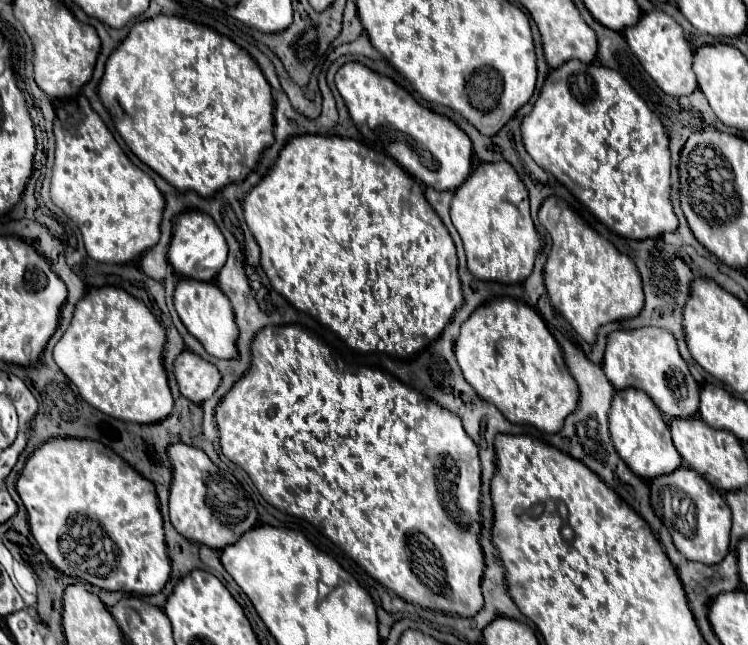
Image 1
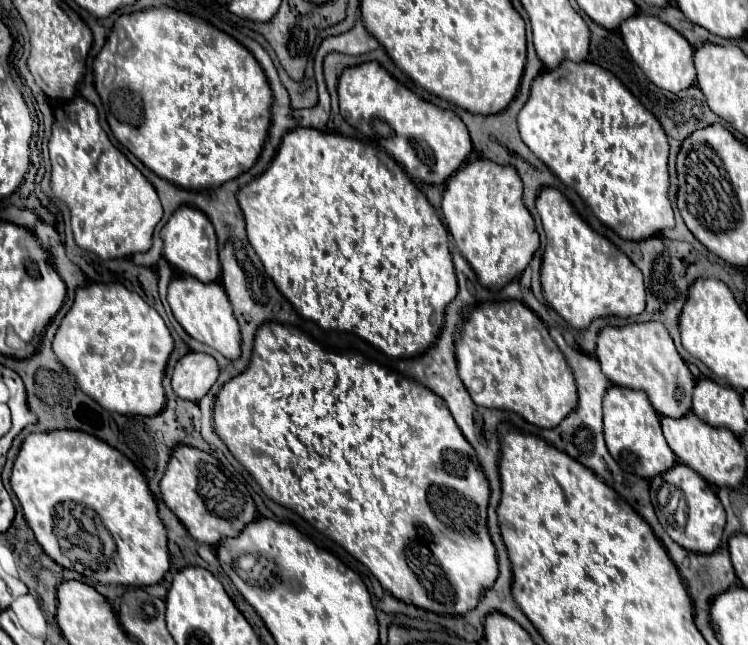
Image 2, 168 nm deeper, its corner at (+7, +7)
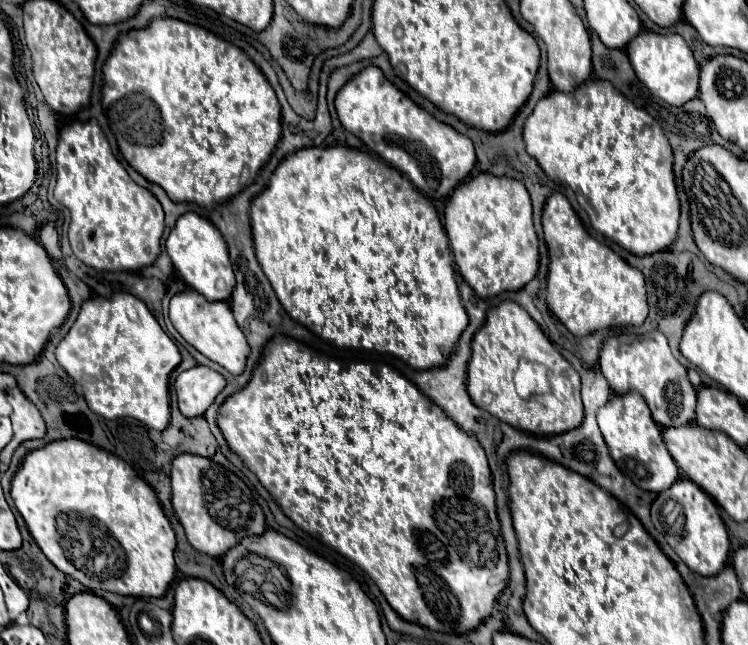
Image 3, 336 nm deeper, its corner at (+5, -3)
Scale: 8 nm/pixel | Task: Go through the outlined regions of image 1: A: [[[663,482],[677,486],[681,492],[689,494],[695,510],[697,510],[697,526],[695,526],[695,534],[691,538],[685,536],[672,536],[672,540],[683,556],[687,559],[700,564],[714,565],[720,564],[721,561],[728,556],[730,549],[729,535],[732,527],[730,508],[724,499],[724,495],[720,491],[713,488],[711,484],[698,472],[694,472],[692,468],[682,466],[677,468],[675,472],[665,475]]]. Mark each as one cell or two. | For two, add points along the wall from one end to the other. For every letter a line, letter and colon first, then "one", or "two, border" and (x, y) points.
A: one

